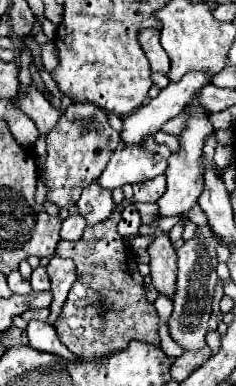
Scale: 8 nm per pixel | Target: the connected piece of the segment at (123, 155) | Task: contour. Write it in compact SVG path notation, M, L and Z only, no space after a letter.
M153 134L145 138L143 146L125 146L125 142L119 142L113 158L99 176L99 184L103 188L115 190L123 184L137 184L155 178L165 174L169 156L169 148L165 144L157 144Z

